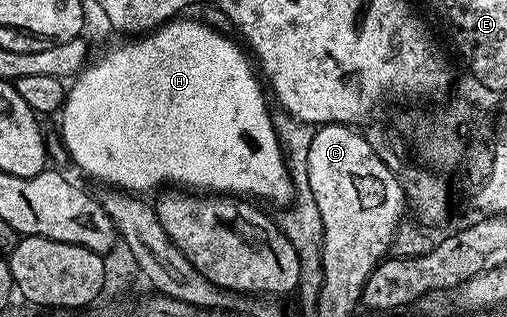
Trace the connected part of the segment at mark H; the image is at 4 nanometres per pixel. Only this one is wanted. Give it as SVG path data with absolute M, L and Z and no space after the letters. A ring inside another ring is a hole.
M177 17L163 23L151 33L129 38L127 40L129 43L120 43L117 47L110 48L105 55L100 55L97 59L95 56L84 70L75 76L71 84L73 87L67 88L62 114L59 116L59 119L61 118L60 135L64 138L64 147L68 150L69 157L90 178L104 183L100 185L107 185L109 188L119 189L125 193L144 193L140 191L152 191L163 183L172 183L168 185L176 189L187 189L192 193L227 193L233 197L251 197L256 201L265 199L268 203L280 203L279 205L293 202L292 176L288 173L288 161L284 157L284 151L276 136L276 129L272 124L272 111L270 106L268 107L269 96L266 94L265 84L249 52L235 38L232 40L230 36L215 31L210 24L184 18L188 17Z

